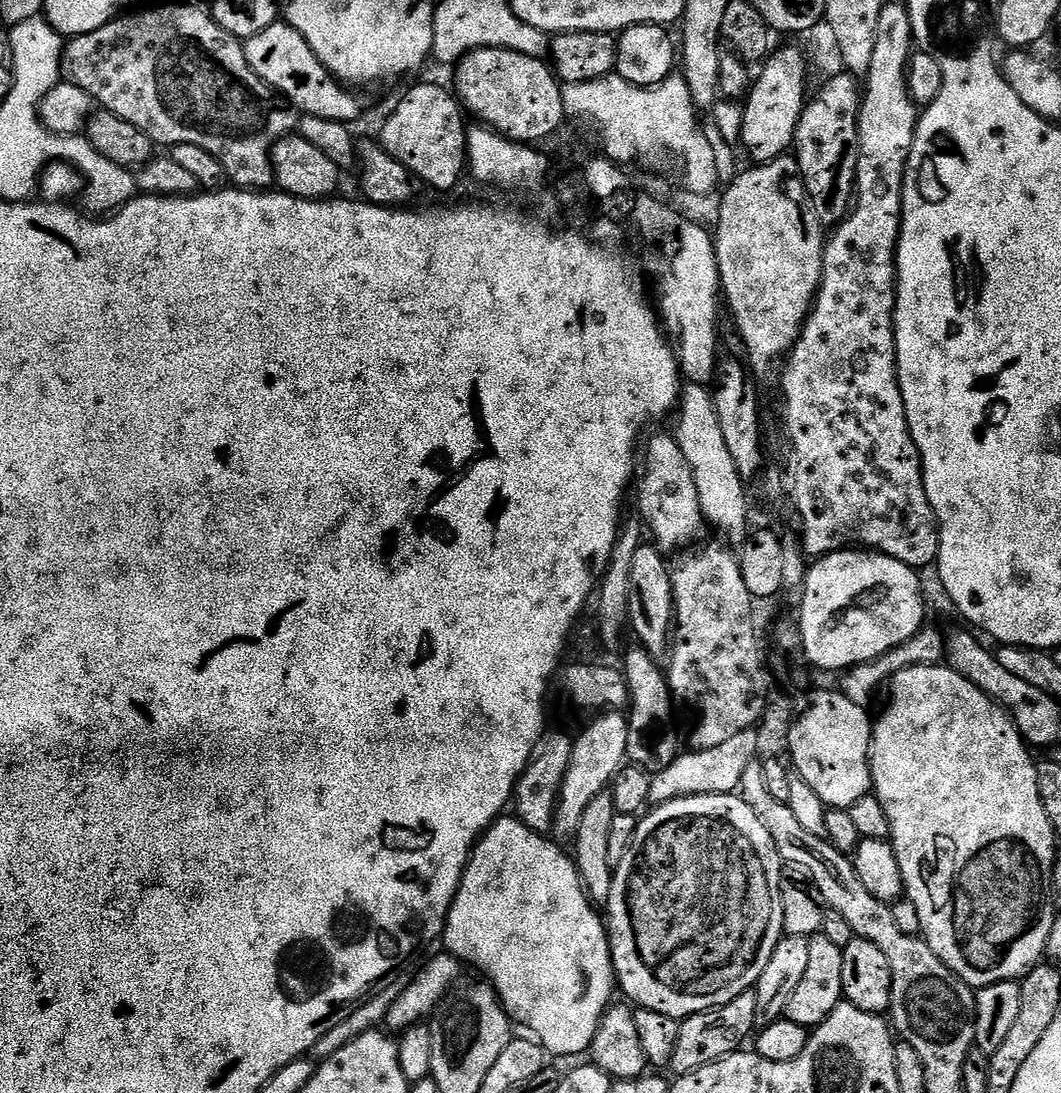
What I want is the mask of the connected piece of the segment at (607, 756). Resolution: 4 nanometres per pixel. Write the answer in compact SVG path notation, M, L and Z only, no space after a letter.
M608 712L599 715L584 733L575 737L570 758L570 770L562 782L560 801L556 807L556 817L551 835L557 841L575 841L578 826L582 823L582 814L598 794L602 794L615 780L628 755L629 724L627 717L620 712Z

